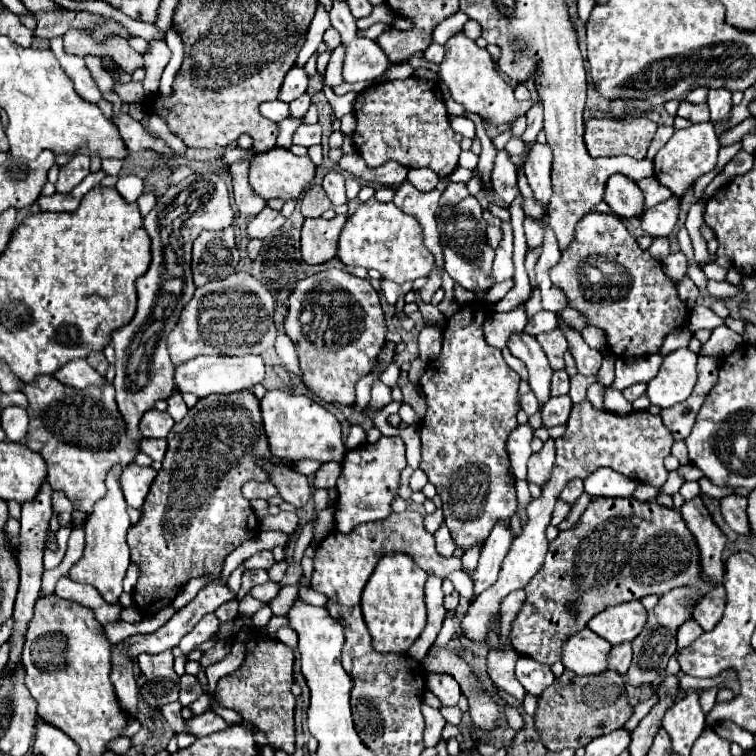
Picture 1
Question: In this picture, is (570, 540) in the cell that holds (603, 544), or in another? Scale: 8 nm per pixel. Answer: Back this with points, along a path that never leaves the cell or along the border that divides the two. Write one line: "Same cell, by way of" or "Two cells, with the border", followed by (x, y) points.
Same cell, by way of (574, 545)

